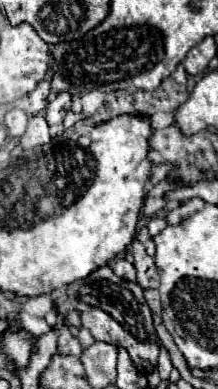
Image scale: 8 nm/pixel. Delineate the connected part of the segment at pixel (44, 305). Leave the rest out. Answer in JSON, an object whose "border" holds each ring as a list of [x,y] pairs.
{"border":[[[49,294],[31,298],[21,305],[18,320],[34,336],[48,334],[48,332],[52,332],[52,328],[46,324],[45,316],[52,308],[53,304]]]}

